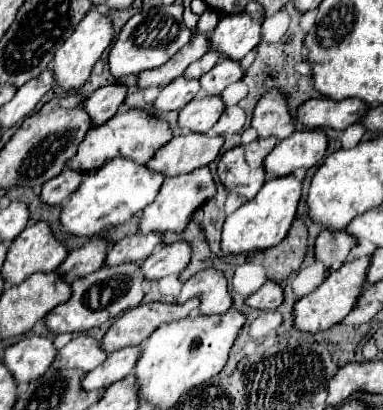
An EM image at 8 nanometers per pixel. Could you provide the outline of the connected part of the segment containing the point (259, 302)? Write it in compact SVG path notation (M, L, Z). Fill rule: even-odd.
M267 281L257 293L253 293L245 305L247 307L253 307L253 309L275 309L279 307L283 301L283 289L281 285L273 283L273 281Z

